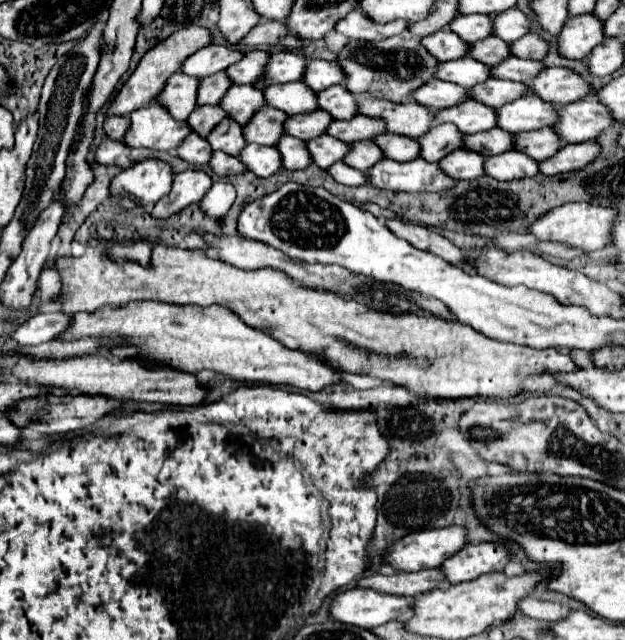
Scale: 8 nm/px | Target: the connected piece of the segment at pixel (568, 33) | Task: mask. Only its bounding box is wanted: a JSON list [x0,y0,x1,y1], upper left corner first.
[557,14,603,60]

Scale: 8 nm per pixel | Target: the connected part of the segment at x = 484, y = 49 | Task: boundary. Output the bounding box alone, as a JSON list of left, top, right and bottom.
[467,36,509,66]

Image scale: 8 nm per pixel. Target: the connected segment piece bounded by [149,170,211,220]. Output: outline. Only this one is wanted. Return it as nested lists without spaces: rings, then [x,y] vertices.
[[[185,170],[181,174],[175,174],[173,190],[165,198],[161,198],[151,208],[149,214],[153,218],[165,220],[191,204],[199,204],[209,188],[211,188],[211,178],[201,170]]]

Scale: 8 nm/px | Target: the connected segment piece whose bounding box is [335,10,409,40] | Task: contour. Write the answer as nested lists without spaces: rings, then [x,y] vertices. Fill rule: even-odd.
[[[351,10],[343,20],[335,24],[335,30],[341,32],[347,38],[357,38],[357,40],[383,40],[389,36],[397,36],[407,32],[407,22],[405,20],[393,20],[387,24],[375,24],[369,18],[365,18],[359,10]]]

